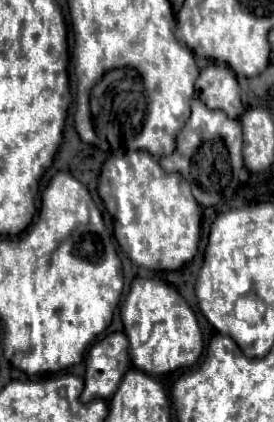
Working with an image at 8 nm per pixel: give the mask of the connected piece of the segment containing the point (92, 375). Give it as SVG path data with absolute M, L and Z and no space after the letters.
M122 331L106 335L102 341L92 345L86 357L86 375L84 375L84 391L80 395L82 403L104 399L108 401L122 375L130 369L128 357L128 339Z

